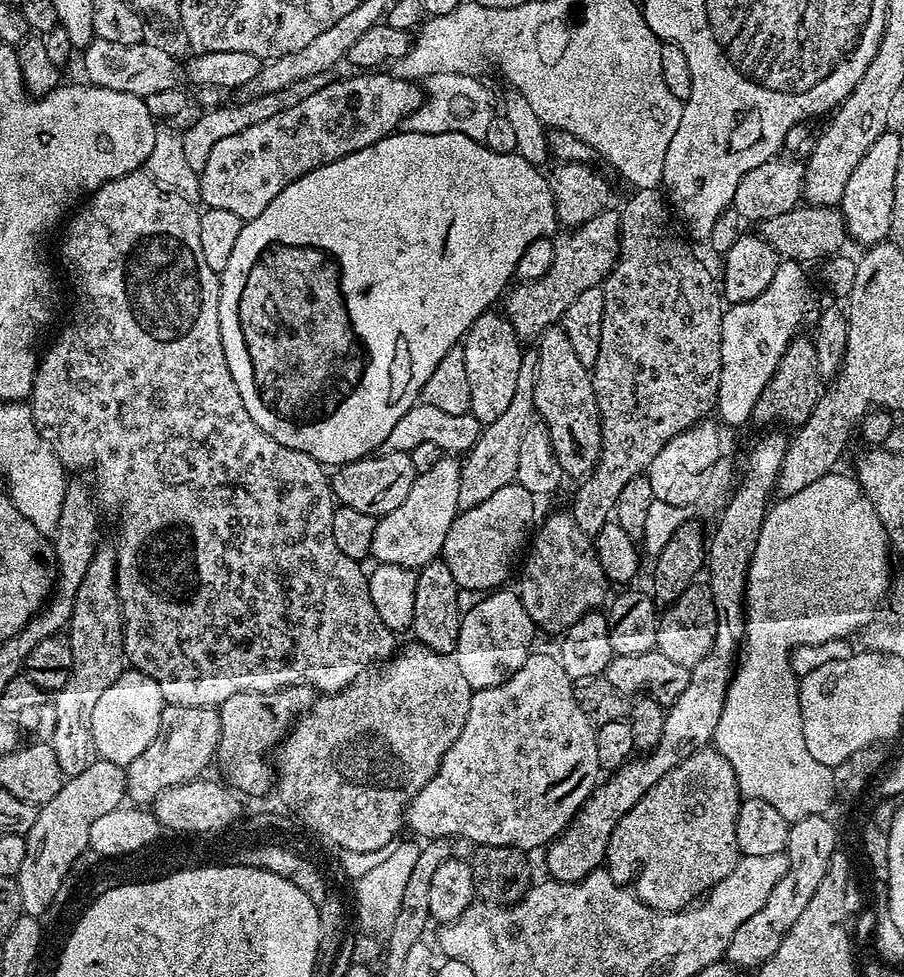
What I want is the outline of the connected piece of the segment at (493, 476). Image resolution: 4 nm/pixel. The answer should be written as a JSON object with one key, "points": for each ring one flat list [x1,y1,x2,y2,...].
{"points":[[535,350,525,351,521,355,518,386,514,390,510,407,500,417,494,418,494,422,483,425,474,446,463,457,458,482,458,506,461,510,478,506,478,502,486,502,490,494,495,494,497,490,502,490,502,486,515,481,518,474,518,450,522,446,522,434,526,434,536,412,534,388,537,362,538,354]]}

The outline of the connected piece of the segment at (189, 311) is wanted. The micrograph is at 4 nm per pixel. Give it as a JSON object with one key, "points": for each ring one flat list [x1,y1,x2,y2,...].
{"points":[[137,170,117,180,106,182,97,192,91,193,71,213,71,216,67,223,63,225,63,228,65,228,64,241,60,244,60,264,64,267,65,274,68,275,69,286,72,287,72,317,65,322,64,329,56,336,56,341,45,352,43,349,42,355,39,357,36,366,36,377,32,383,30,407,36,429,40,431,40,437,48,443,50,450,60,459,60,463,64,465,65,469,72,470,72,468,78,467,79,464,93,464,92,472,96,475,96,480,94,479,95,495,100,498,108,496,108,500,112,504,124,500,124,505,120,508,120,541,115,541,114,547,117,558,117,594,120,596,121,618,124,628,125,661,135,671,145,672,145,674,154,678,154,682,158,682,158,690,162,690,162,698,165,704,177,704,178,706,216,708,222,702,226,702,226,698,231,698,239,692,273,692,279,688,286,688,295,684,310,684,320,694,340,692,346,685,354,683,354,681,365,675,366,670,373,667,373,665,371,666,372,660,387,661,397,651,398,643,396,644,396,640,398,640,398,636,397,633,391,632,386,626,386,622,382,622,382,618,370,598,368,576,366,572,360,569,363,567,357,561,346,558,346,554,342,554,342,550,338,550,338,542,334,542,334,514,338,505,332,495,330,476,325,465,319,464,314,458,310,458,310,454,302,454,302,450,290,450,290,446,282,446,271,440,257,426,254,418,250,418,246,406,242,406,238,386,234,386,234,378,230,374,230,366,226,362,226,354,222,350,220,277,214,270,210,270,210,266,206,266,206,258,202,258,202,246,198,242,200,212,197,211,192,202,187,201,180,193,165,190,161,187,158,181,148,175,147,171]]}

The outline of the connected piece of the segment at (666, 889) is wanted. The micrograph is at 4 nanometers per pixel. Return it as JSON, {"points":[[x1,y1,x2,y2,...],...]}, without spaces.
{"points":[[709,746,700,749,678,766,658,778,629,812,619,820,610,834,606,871,618,881,627,885,636,876,634,891,636,897,656,912,681,912,690,908,710,891,726,874,734,870,739,862,740,847,736,841,738,810,742,803,738,778,734,766,726,762,721,752]]}

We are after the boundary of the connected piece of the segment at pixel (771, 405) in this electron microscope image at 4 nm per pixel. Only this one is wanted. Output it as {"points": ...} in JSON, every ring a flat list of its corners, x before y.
{"points":[[798,334,790,342,790,346,783,352,778,366,771,376,770,382,766,382,766,390,758,398,758,402,752,411,751,423,768,424,764,426,784,426,780,424,792,424,799,426,810,418,814,406,818,406,824,381,818,370,818,354,815,341,808,335]]}

